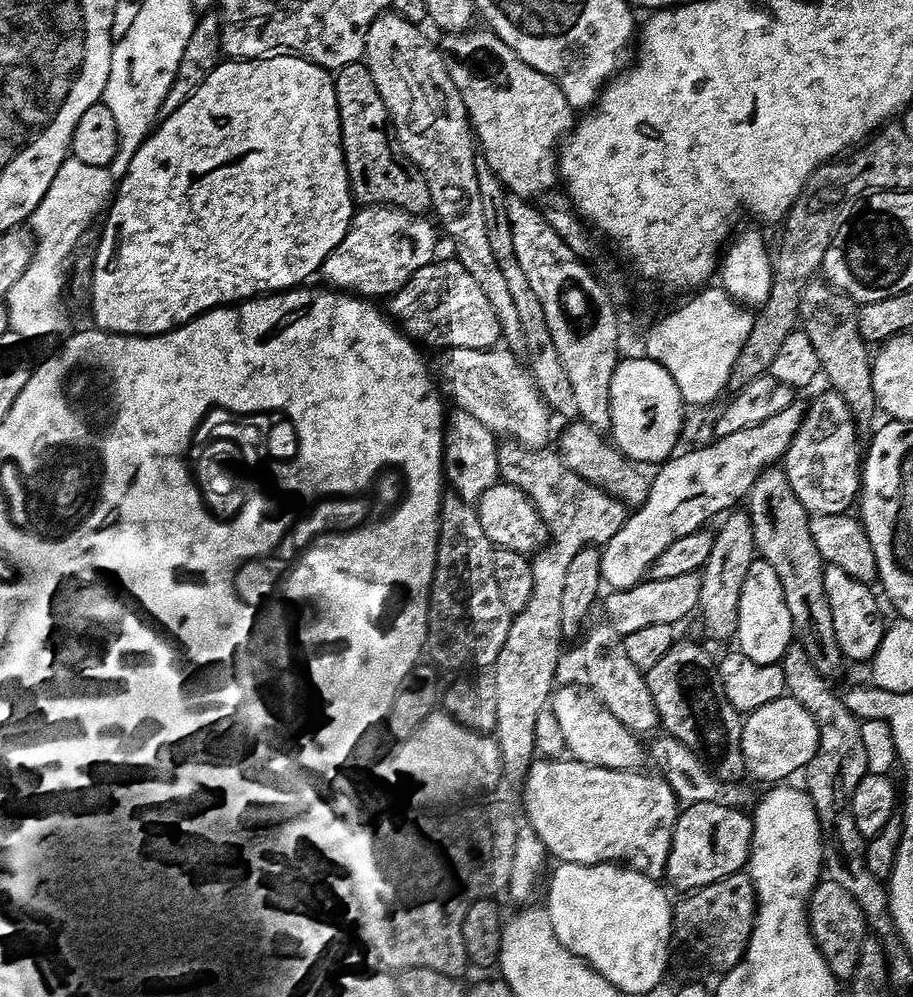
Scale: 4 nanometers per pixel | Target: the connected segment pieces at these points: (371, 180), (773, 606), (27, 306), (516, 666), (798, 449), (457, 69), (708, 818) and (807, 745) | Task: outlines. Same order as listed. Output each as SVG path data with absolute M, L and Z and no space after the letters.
M357 62L335 69L336 101L340 119L340 144L344 148L344 165L348 171L348 184L353 197L361 205L388 204L407 212L424 214L431 209L432 199L426 178L406 158L388 118L386 102L370 78L367 64Z
M759 556L750 564L739 595L738 626L734 637L737 649L754 662L777 664L794 640L793 620L774 566Z
M71 155L62 162L62 166L58 166L58 174L54 174L50 190L46 190L42 202L38 202L26 221L34 237L30 266L26 266L22 278L18 278L8 291L8 326L21 341L44 340L47 336L69 331L68 316L60 305L64 283L68 280L68 259L79 246L84 231L95 222L96 215L98 220L105 211L113 192L114 177L107 168L89 166Z
M504 442L499 445L500 480L506 484L518 486L534 502L538 514L548 527L550 542L545 544L531 557L532 573L534 574L534 590L530 594L530 602L520 612L515 613L512 625L506 634L506 642L502 642L502 650L498 650L498 658L491 669L495 689L498 690L498 710L494 735L500 751L500 763L505 777L516 782L523 781L524 775L530 770L532 761L538 753L534 746L534 725L538 714L549 707L550 697L554 691L556 667L560 664L560 640L565 639L562 630L562 590L566 586L566 566L574 562L574 554L581 552L590 545L602 546L624 524L624 519L630 515L629 509L607 489L591 484L586 478L579 477L566 466L556 450L543 448L523 448L515 442Z
M825 390L806 408L798 434L782 461L791 490L808 513L848 512L857 503L862 475L862 440L856 437L858 425L850 406L837 392Z
M465 30L463 32L454 32L445 35L443 37L444 44L442 43L442 48L444 51L443 58L446 62L446 70L450 74L454 86L458 86L458 94L462 94L462 102L468 111L468 123L471 124L475 139L478 141L479 151L486 158L490 170L499 178L500 183L504 185L505 189L507 189L511 195L525 198L537 198L542 196L544 192L557 187L558 149L562 141L574 127L574 110L566 102L566 94L562 94L562 90L556 85L556 81L553 80L551 76L534 70L534 66L522 62L522 58L518 58L518 54L514 54L514 50L510 50L510 46L506 46L506 42L502 42L502 38L498 38L491 30L483 30L484 32L472 31L473 30Z
M694 802L676 818L670 858L664 867L667 883L672 883L680 894L710 886L710 882L718 882L718 878L741 871L747 865L750 853L752 818L747 811L718 806L718 802Z
M785 694L774 702L766 702L766 706L758 706L758 710L743 717L740 745L744 755L744 767L749 777L757 776L760 780L772 780L768 782L784 782L787 781L784 780L787 776L807 769L810 758L814 758L818 746L818 726L814 718L810 718L810 710L806 710L806 706L799 704L793 696Z

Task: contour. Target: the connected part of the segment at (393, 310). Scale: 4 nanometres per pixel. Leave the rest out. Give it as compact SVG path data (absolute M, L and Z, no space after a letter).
M437 258L422 266L422 270L414 270L412 277L387 297L386 312L404 335L421 345L429 344L435 350L482 350L497 347L502 340L494 306L490 306L486 293L478 287L470 270L466 270L466 266L455 258Z

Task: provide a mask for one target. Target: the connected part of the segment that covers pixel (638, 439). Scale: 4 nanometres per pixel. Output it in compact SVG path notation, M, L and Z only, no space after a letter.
M644 354L621 359L614 370L614 378L610 378L610 432L616 435L618 449L628 460L637 465L659 465L677 451L676 443L681 443L682 430L686 415L686 405L682 394L679 392L675 380L656 361L651 360Z

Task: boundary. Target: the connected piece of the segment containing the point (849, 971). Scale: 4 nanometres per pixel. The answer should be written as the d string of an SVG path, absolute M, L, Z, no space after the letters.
M821 879L808 902L808 925L812 927L812 937L822 958L826 958L826 966L830 966L837 981L851 981L858 970L860 951L866 935L864 915L858 902L854 902L854 898L850 898L850 893L843 886L838 886L838 882Z

